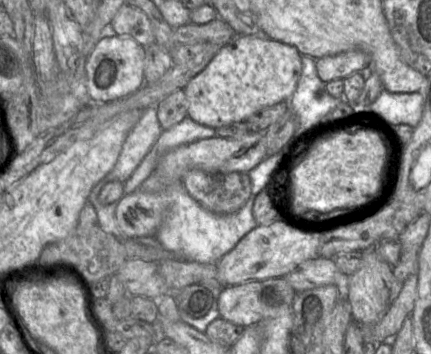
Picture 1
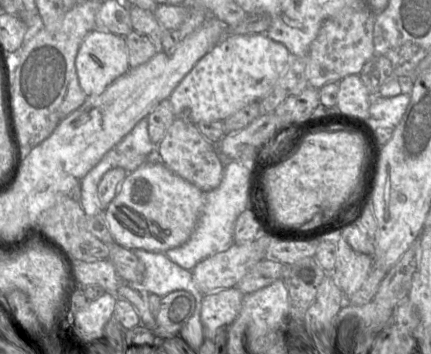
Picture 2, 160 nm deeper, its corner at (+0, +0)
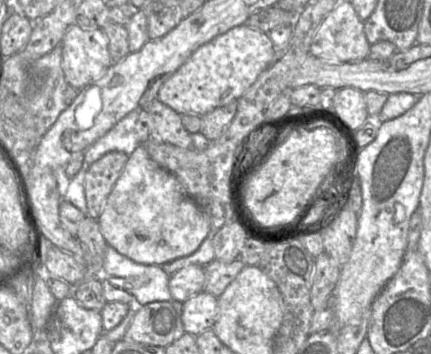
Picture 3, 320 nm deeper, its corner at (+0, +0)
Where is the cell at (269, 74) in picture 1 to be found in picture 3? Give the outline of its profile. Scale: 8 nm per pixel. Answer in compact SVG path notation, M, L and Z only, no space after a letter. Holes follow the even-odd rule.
M245 23L235 26L196 49L161 85L157 99L179 115L203 116L241 97L272 62L274 54L268 33Z

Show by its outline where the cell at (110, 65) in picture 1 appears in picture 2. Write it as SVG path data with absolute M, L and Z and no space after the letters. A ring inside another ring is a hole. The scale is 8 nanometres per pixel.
M94 29L82 41L75 66L80 87L86 96L102 93L113 81L130 69L125 37Z

